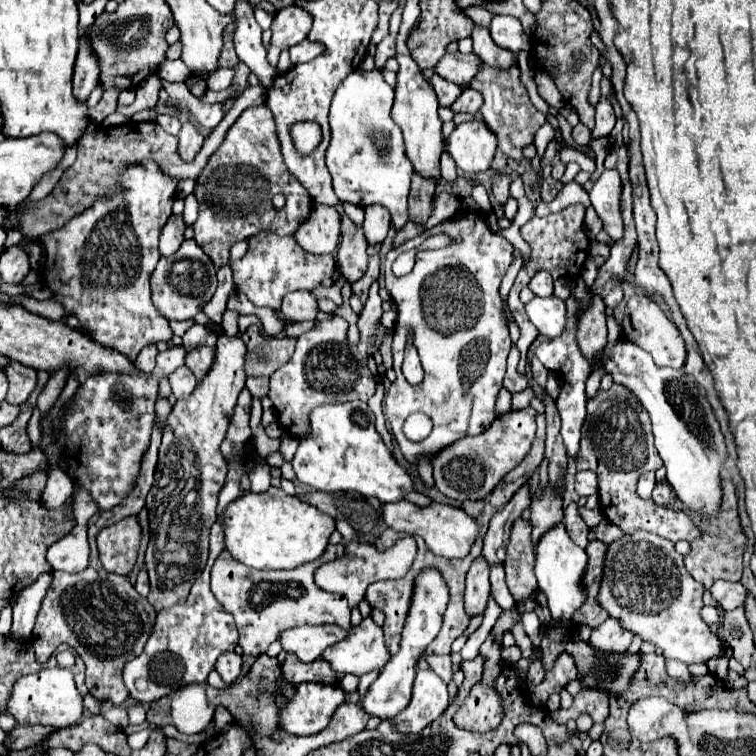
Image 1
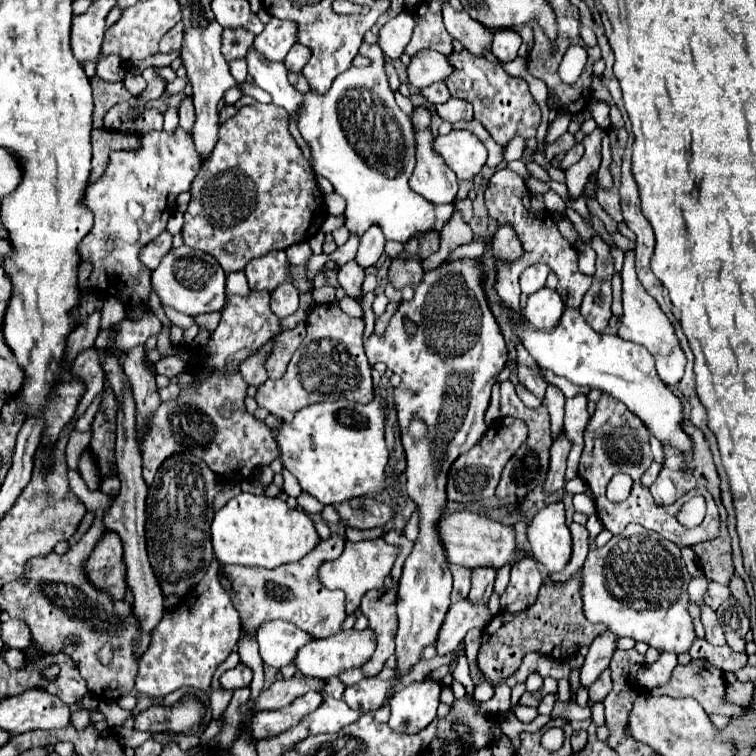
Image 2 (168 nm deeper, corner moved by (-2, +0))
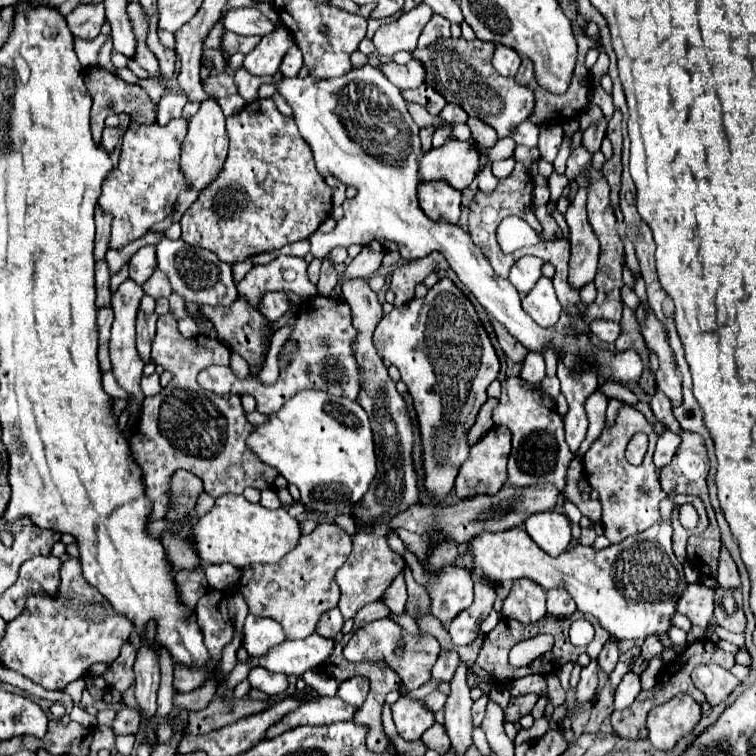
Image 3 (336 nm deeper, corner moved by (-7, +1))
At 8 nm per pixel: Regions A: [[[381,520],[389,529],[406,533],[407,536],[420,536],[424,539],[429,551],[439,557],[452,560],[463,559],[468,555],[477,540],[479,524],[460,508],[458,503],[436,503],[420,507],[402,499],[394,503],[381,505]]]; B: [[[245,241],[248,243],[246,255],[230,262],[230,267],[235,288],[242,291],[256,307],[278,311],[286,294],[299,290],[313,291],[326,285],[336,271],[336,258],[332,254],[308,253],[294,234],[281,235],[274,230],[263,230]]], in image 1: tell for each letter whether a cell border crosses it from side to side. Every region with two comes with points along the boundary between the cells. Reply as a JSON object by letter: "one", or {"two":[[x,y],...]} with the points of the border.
{"A":"one","B":"one"}

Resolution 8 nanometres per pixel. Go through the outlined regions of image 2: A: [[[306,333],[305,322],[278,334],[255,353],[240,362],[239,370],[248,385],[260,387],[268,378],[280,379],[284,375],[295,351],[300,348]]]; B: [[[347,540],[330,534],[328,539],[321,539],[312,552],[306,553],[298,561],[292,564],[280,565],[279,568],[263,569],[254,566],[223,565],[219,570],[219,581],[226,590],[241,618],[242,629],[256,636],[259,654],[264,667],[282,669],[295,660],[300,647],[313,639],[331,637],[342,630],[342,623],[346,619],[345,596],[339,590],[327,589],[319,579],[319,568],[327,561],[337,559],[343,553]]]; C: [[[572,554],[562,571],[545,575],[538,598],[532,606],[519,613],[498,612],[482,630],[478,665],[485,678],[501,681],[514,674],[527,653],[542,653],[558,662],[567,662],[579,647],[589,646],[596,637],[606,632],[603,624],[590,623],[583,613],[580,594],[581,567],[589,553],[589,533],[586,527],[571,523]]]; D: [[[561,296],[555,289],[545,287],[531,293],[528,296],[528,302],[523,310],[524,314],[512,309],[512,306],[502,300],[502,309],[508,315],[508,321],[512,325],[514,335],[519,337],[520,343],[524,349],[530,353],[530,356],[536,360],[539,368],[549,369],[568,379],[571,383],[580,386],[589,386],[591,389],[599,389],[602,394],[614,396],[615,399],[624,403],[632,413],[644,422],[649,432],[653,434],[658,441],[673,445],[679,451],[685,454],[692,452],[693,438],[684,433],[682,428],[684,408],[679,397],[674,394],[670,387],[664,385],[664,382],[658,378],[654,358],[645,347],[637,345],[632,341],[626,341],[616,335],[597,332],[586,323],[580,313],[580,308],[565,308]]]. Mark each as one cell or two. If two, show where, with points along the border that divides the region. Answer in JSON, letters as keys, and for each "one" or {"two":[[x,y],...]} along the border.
{"A":{"two":[[274,337],[272,350],[264,363],[265,371],[269,377]]},"B":{"two":[[255,634],[255,629],[264,620],[282,619],[292,622],[313,638]]},"C":{"two":[[580,570],[567,581],[561,583],[553,583],[545,579]]},"D":{"two":[[565,308],[555,325],[548,330],[531,327],[522,316],[523,314]]}}

